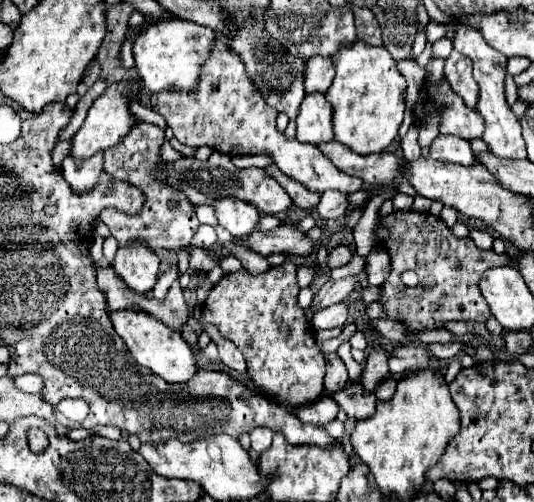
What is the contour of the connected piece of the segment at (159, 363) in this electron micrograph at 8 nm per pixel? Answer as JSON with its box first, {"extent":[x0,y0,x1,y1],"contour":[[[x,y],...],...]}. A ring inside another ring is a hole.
{"extent":[110,310,196,382],"contour":[[[118,310],[110,314],[110,320],[114,324],[116,334],[126,342],[130,354],[136,358],[136,362],[144,368],[150,368],[154,374],[162,376],[166,382],[188,382],[196,374],[196,362],[190,346],[184,342],[184,338],[170,330],[166,324],[158,322],[146,312],[132,312],[132,310]]]}

